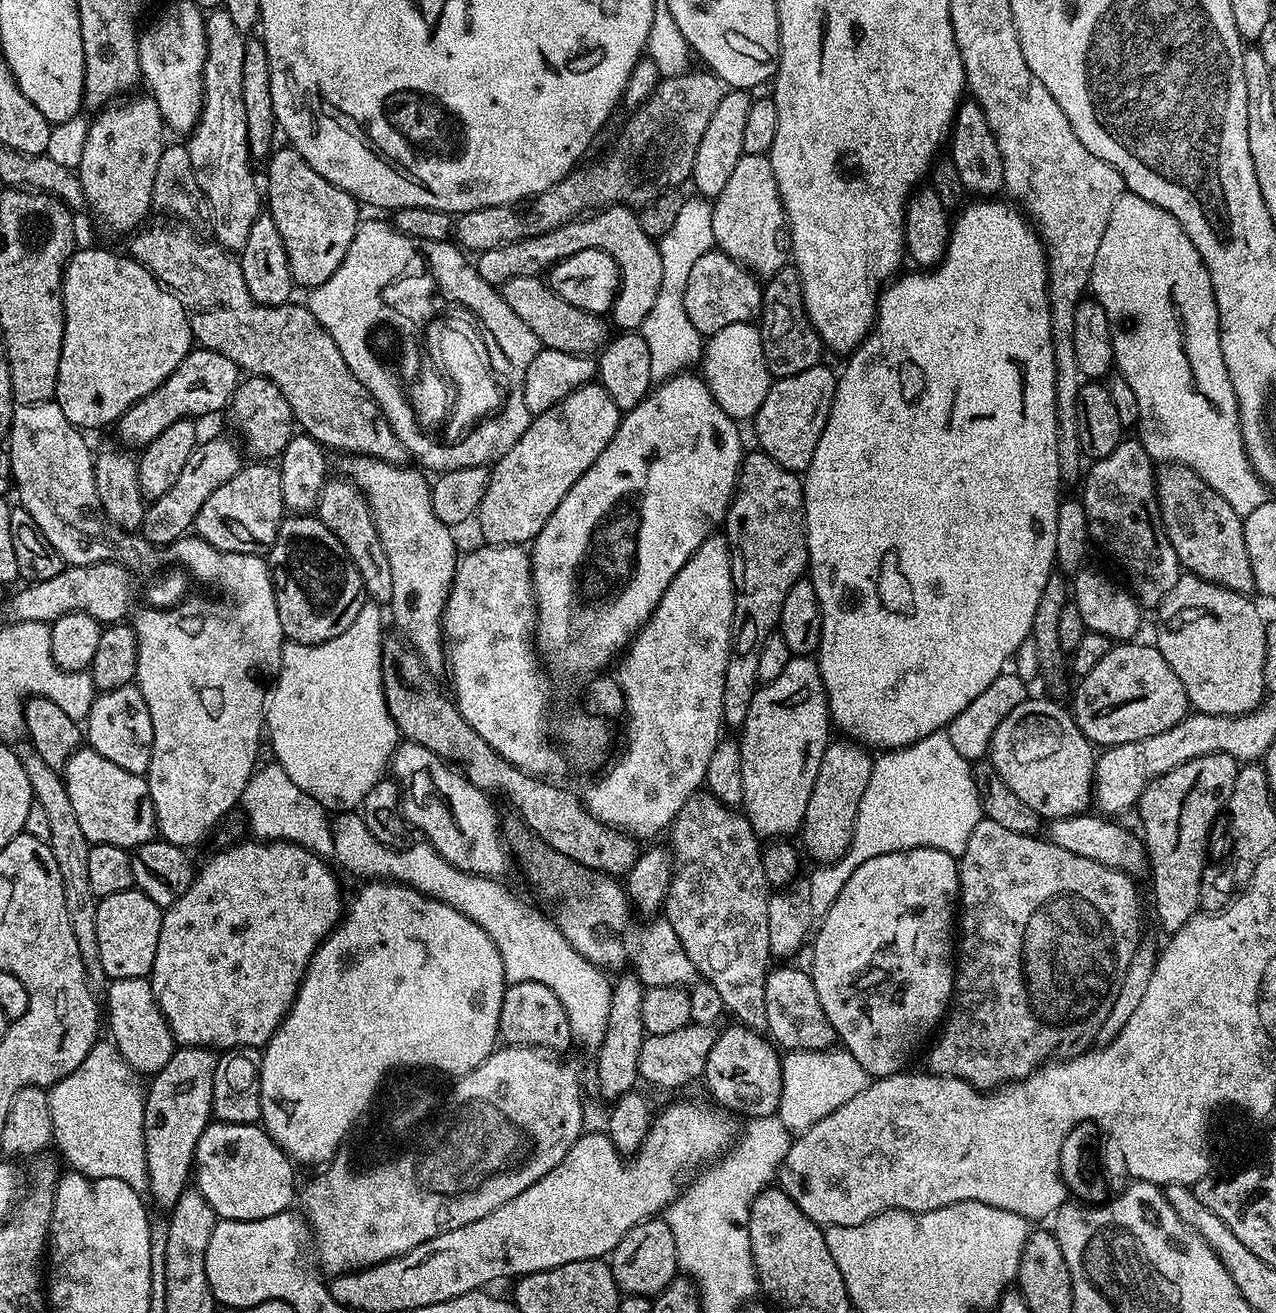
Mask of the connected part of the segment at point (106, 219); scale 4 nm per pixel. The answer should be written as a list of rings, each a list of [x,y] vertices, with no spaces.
[[[150,96],[132,100],[118,108],[118,105],[105,105],[98,113],[98,118],[89,123],[85,149],[76,169],[83,199],[92,204],[99,228],[104,232],[120,234],[133,231],[151,211],[154,177],[158,172],[158,161],[166,147],[163,132],[166,125],[161,118],[156,100]]]

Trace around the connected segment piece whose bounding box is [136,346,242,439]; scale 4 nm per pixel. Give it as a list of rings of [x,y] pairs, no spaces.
[[[196,346],[152,393],[137,402],[136,410],[138,406],[152,406],[152,437],[156,439],[174,423],[187,421],[187,416],[208,416],[211,412],[224,412],[232,403],[241,376],[241,369],[230,362],[226,354]]]

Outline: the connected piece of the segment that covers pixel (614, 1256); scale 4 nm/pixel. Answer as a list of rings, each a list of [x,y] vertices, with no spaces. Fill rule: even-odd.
[[[649,1218],[635,1224],[610,1254],[614,1282],[624,1296],[659,1296],[678,1276],[678,1236],[664,1218]]]

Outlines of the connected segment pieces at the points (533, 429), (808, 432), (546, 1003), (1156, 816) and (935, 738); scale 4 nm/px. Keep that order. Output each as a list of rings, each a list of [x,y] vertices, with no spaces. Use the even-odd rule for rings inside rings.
[[[566,397],[561,400],[560,403],[551,408],[550,411],[546,411],[540,415],[535,415],[529,421],[528,428],[525,434],[522,434],[522,438],[520,438],[518,442],[512,444],[508,451],[493,463],[489,473],[487,488],[484,492],[484,498],[482,498],[476,513],[476,521],[478,520],[480,532],[483,536],[482,540],[487,544],[494,545],[523,545],[529,543],[531,539],[535,537],[535,533],[540,531],[546,521],[549,520],[550,514],[557,509],[558,504],[562,502],[562,498],[569,492],[570,486],[573,485],[573,482],[583,474],[580,471],[580,466],[582,466],[582,400],[569,400],[568,397]]]
[[[807,375],[781,377],[773,381],[762,407],[754,417],[758,422],[758,434],[761,449],[772,459],[788,470],[807,471],[811,457],[807,450],[816,448],[821,430],[825,428],[825,419],[818,418],[818,396],[806,392]]]
[[[518,982],[505,987],[498,1036],[505,1045],[538,1048],[552,1054],[560,1054],[556,1052],[564,1052],[574,1044],[562,1002],[542,982]]]
[[[1168,773],[1151,780],[1140,795],[1138,813],[1142,829],[1146,862],[1152,866],[1152,896],[1156,899],[1156,916],[1168,934],[1180,929],[1191,916],[1201,911],[1199,890],[1205,883],[1204,859],[1208,856],[1208,835],[1216,815],[1228,807],[1230,790],[1234,790],[1234,780],[1168,780]]]
[[[947,731],[930,734],[905,748],[881,751],[872,762],[870,786],[866,786],[861,805],[858,806],[848,852],[836,863],[816,870],[820,872],[806,880],[812,909],[820,914],[828,912],[838,898],[842,886],[846,886],[850,874],[854,874],[854,870],[858,870],[862,862],[870,862],[872,858],[878,858],[882,854],[905,852],[911,848],[937,848],[957,858],[963,856],[973,843],[972,835],[975,834],[980,820],[982,822],[981,793],[973,765],[954,750],[954,742]]]

